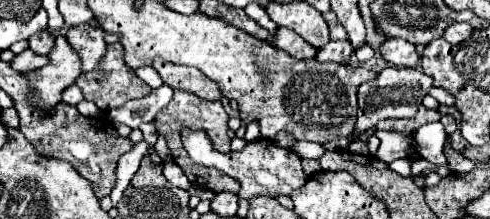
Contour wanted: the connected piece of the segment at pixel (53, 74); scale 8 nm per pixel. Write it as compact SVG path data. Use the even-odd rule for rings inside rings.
M57 37L49 53L49 63L41 69L27 71L23 77L29 81L29 103L35 109L51 109L61 101L61 91L75 83L81 75L79 55L71 51L65 37Z

